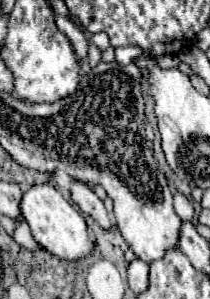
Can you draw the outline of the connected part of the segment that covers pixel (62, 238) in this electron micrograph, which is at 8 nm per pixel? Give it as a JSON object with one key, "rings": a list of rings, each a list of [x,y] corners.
{"rings":[[[50,183],[32,185],[28,191],[24,191],[22,201],[20,201],[20,211],[26,223],[30,225],[30,231],[36,243],[40,243],[44,249],[58,255],[60,259],[76,261],[80,257],[86,257],[92,251],[94,243],[88,239],[86,221],[76,211],[76,207],[70,201],[66,201],[64,195]]]}

